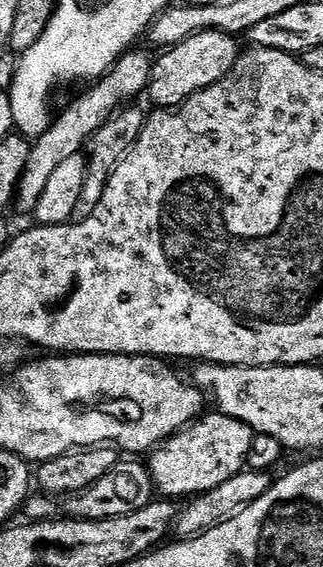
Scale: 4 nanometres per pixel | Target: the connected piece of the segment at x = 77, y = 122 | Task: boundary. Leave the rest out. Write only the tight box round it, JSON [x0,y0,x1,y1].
[16,48,152,212]

